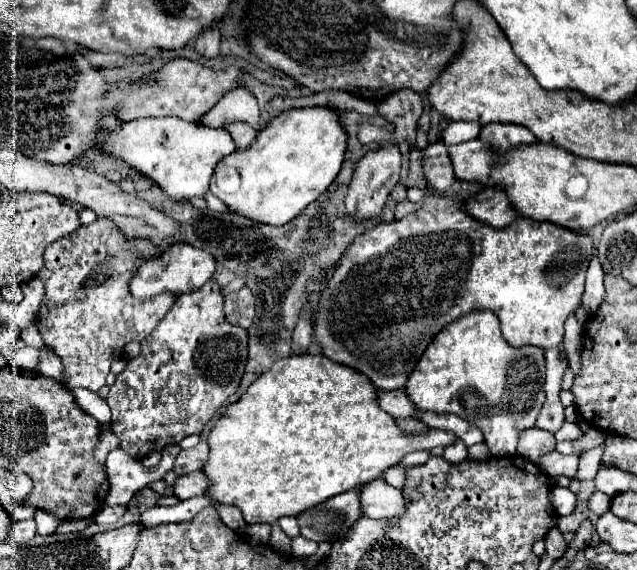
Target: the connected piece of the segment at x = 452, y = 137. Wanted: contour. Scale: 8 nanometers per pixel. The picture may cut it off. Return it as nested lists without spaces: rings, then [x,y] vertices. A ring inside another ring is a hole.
[[[450,122],[442,128],[442,140],[448,148],[458,146],[462,142],[468,142],[468,140],[476,138],[480,128],[482,126],[478,126],[476,122]]]

